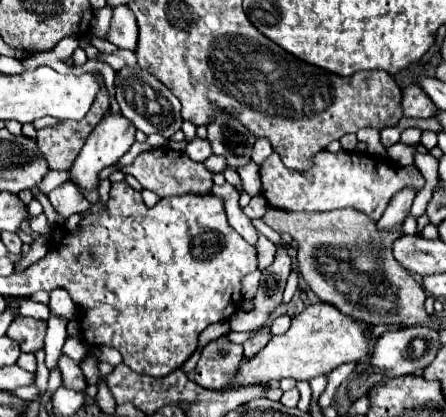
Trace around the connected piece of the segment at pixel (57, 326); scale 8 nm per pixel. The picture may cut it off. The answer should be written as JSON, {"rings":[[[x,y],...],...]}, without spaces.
{"rings":[[[50,314],[50,318],[48,318],[48,332],[46,332],[46,340],[44,340],[48,368],[56,368],[56,364],[58,364],[58,358],[62,354],[62,346],[68,338],[66,324],[68,324],[68,318],[64,318],[64,316]]]}

